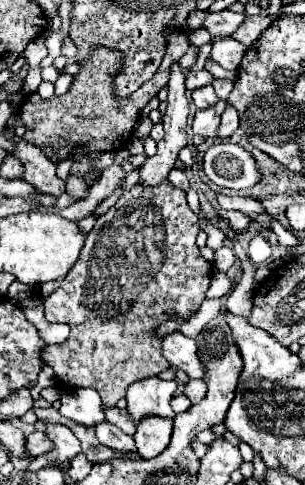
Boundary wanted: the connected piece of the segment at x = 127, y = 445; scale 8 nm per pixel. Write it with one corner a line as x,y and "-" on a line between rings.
110,422
108,424
98,424
96,436
98,436
98,440
104,446
108,446
112,450
118,450
118,452
124,452
124,454
136,452
134,438
132,436
126,436
118,426
112,426

